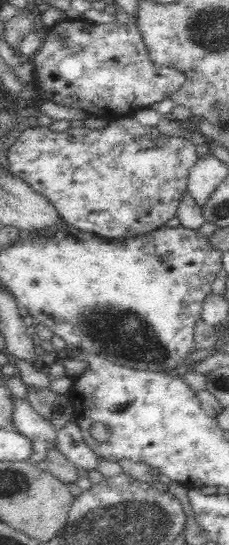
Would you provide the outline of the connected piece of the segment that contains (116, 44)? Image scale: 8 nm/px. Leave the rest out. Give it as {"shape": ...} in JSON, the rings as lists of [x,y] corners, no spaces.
{"shape":[[[71,17],[48,29],[43,46],[29,56],[29,61],[34,66],[33,79],[36,91],[45,101],[81,108],[89,116],[100,117],[108,122],[123,116],[133,117],[134,112],[174,94],[184,83],[184,74],[179,70],[157,67],[151,63],[135,21],[124,26],[118,21],[96,24],[84,18]]]}

